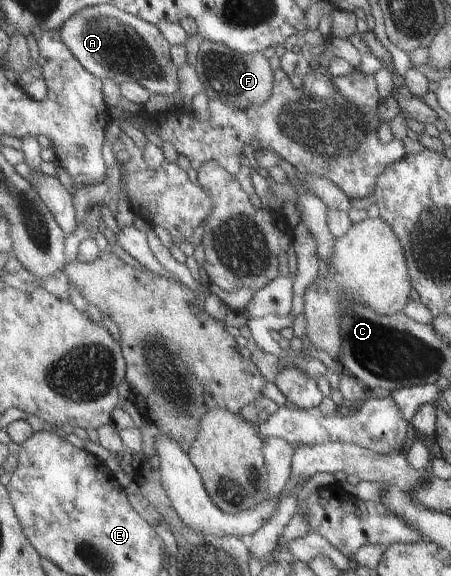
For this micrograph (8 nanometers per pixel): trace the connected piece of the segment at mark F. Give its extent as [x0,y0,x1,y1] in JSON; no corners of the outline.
[194,40,273,109]

